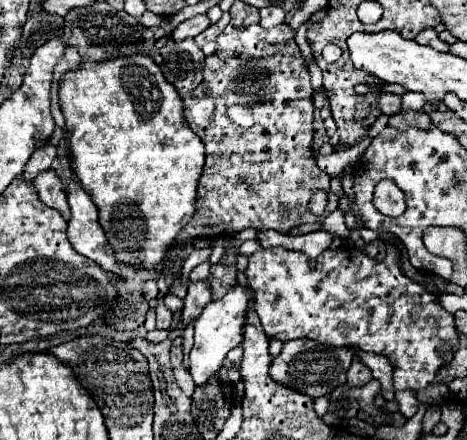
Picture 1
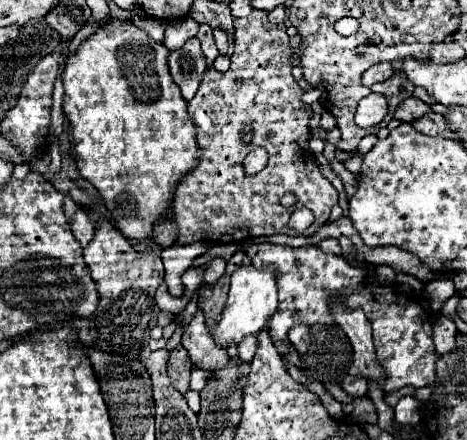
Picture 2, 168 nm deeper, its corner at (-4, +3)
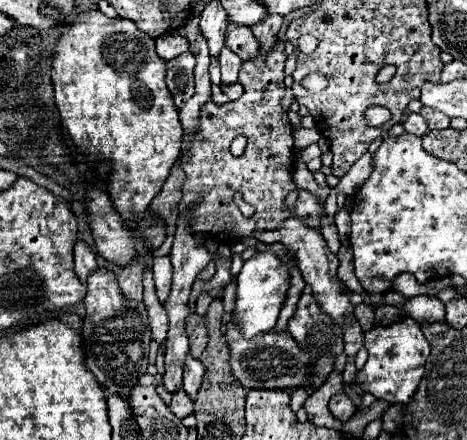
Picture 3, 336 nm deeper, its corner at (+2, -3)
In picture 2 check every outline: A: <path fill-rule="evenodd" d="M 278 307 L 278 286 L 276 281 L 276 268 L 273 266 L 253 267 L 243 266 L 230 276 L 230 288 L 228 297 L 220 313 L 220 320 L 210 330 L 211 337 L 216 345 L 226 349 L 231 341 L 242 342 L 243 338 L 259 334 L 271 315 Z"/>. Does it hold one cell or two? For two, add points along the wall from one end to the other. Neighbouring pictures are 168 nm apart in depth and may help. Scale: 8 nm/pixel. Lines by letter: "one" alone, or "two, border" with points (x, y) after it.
A: one

